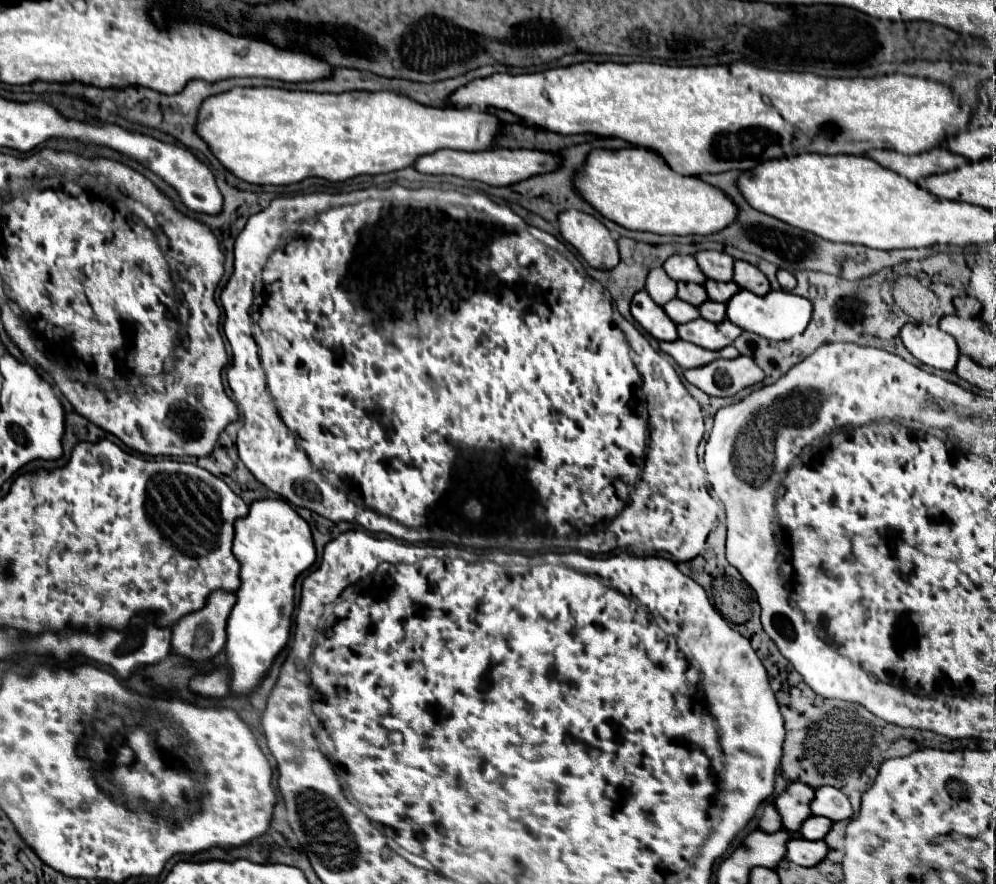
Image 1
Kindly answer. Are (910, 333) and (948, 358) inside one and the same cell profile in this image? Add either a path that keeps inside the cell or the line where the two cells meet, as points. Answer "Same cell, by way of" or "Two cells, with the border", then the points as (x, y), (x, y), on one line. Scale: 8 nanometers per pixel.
Same cell, by way of (909, 334)

